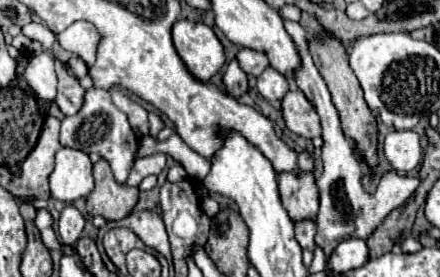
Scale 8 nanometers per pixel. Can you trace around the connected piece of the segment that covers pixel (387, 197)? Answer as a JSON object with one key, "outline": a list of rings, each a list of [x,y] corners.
{"outline":[[[287,21],[285,23],[287,33],[293,37],[301,59],[303,59],[303,69],[295,75],[295,83],[297,87],[305,93],[305,97],[309,99],[309,103],[315,107],[317,115],[321,117],[321,137],[323,137],[323,147],[321,147],[321,157],[323,157],[323,173],[317,179],[317,189],[319,189],[319,199],[321,199],[321,207],[317,213],[317,235],[315,235],[315,243],[317,247],[321,247],[325,251],[325,257],[329,259],[331,253],[337,249],[337,245],[343,239],[349,237],[357,237],[357,239],[367,239],[381,223],[383,219],[397,207],[401,207],[419,187],[419,177],[415,175],[397,175],[397,173],[387,173],[385,177],[381,177],[379,187],[375,193],[367,193],[363,183],[361,183],[361,163],[357,161],[355,153],[353,153],[353,143],[345,137],[339,115],[335,105],[331,103],[331,95],[329,89],[323,81],[323,77],[319,75],[317,67],[311,61],[311,55],[307,51],[307,33],[305,29],[295,23],[295,21]]]}

